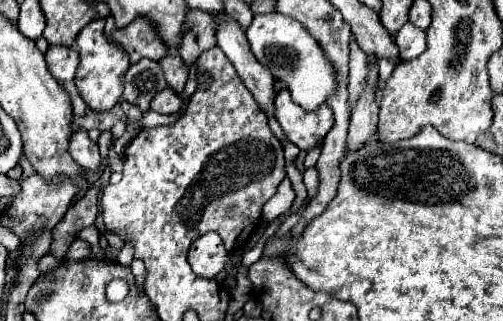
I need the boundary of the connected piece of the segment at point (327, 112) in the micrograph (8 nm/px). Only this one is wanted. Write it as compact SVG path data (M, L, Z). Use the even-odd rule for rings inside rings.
M289 90L277 94L275 110L277 122L285 130L289 142L305 152L321 146L325 134L333 128L333 112L329 106L321 106L317 112L305 112L291 100Z

